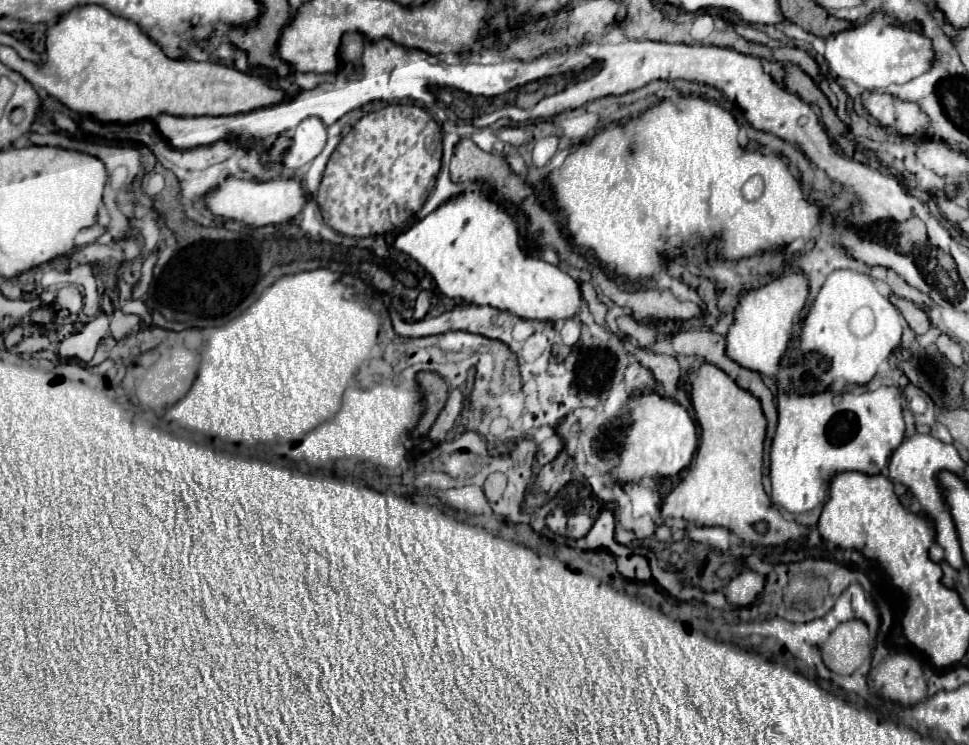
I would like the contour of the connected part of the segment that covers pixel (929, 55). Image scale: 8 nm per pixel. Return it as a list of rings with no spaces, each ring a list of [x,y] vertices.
[[[877,8],[863,22],[829,36],[825,60],[829,70],[833,70],[839,78],[853,80],[867,90],[877,90],[891,84],[905,84],[931,70],[935,62],[935,48],[933,40],[927,38],[921,30],[901,22],[897,16],[891,16],[883,8]]]

